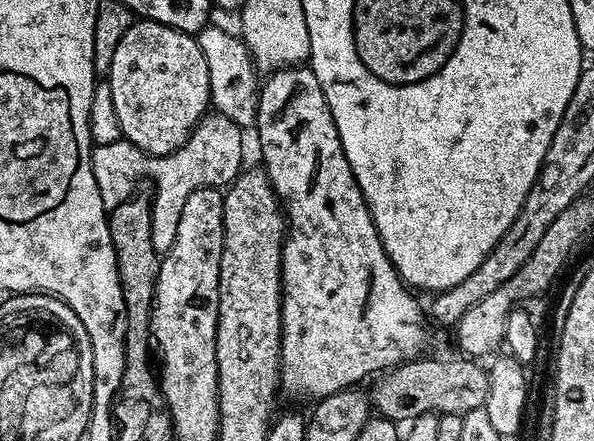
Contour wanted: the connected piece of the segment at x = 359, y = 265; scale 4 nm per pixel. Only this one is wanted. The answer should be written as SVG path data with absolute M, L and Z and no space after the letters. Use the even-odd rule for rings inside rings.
M289 68L278 70L267 75L268 83L264 82L259 87L259 102L257 104L257 118L254 132L260 137L260 154L264 157L262 163L276 197L280 199L280 205L286 219L286 237L282 248L282 264L280 265L280 386L292 398L312 398L319 400L329 398L331 394L337 394L339 390L347 390L360 384L363 378L371 379L381 372L387 372L401 362L415 360L425 353L424 341L428 338L428 330L424 327L426 314L420 311L416 303L417 295L402 281L380 239L380 233L376 231L376 225L372 219L372 213L368 211L368 201L362 196L362 192L356 183L354 172L346 160L346 152L340 143L338 128L332 119L330 108L326 104L326 96L318 84L318 76L314 76L311 68Z

